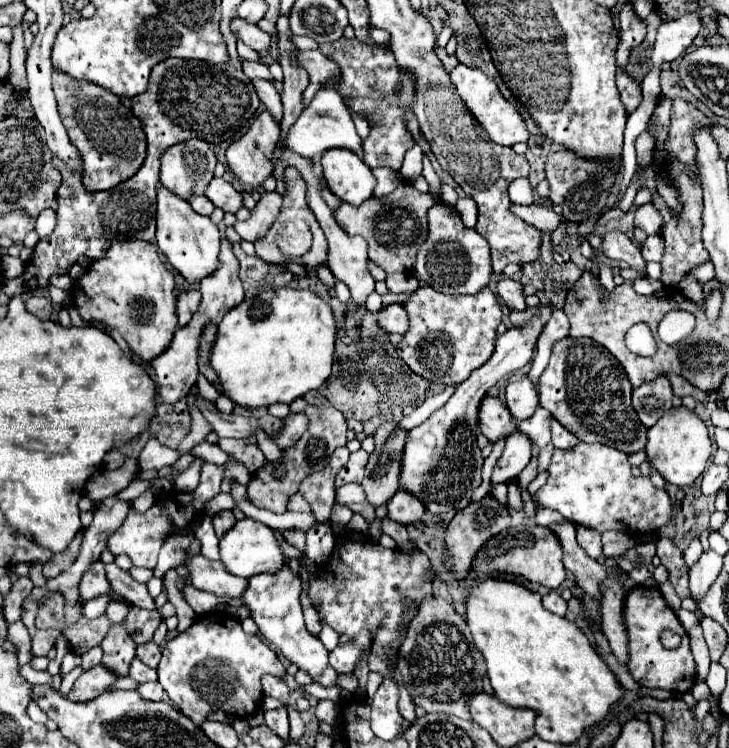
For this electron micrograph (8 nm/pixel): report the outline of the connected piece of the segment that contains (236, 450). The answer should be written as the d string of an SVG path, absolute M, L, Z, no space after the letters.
M250 437L250 443L240 439L220 439L220 447L224 453L228 453L230 459L246 465L250 473L258 471L264 465L264 455L256 445L256 437Z

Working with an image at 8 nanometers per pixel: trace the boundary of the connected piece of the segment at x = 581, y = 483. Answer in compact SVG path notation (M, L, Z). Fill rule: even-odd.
M578 443L574 449L568 451L554 451L552 463L550 463L550 477L544 487L540 487L534 495L532 501L540 507L554 509L558 511L564 519L574 521L574 523L586 523L588 527L604 533L604 531L632 531L632 533L644 533L644 531L656 531L664 525L670 523L672 519L672 507L670 507L670 497L664 489L656 489L648 477L634 477L628 465L628 457L614 447L608 445L588 445L588 443Z

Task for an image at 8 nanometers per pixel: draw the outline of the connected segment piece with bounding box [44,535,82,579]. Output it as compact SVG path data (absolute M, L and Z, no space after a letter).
M78 535L70 545L68 545L68 549L66 551L62 551L62 553L56 553L52 559L50 559L50 563L44 563L44 577L56 577L56 575L60 575L62 571L66 571L74 561L76 561L76 555L78 555L78 551L80 551L80 541L82 541L82 535Z

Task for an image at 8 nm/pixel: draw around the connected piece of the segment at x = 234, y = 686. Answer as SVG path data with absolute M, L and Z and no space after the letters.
M222 611L198 617L190 629L168 641L158 665L160 685L182 715L192 719L198 727L206 721L208 713L218 709L236 717L252 715L262 705L264 693L260 679L266 673L284 677L286 669L258 635L246 635L240 621Z

